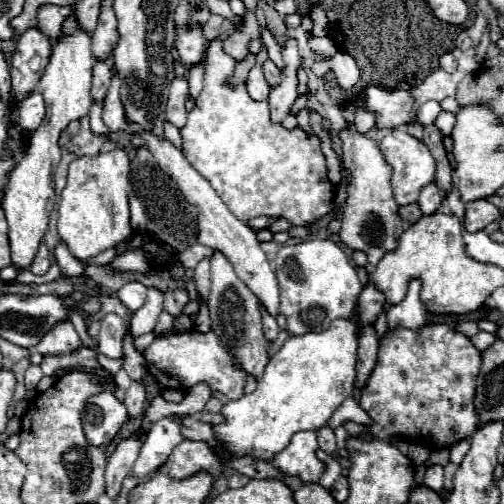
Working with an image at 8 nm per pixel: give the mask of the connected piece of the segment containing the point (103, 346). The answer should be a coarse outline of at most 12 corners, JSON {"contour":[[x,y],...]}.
{"contour":[[117,313],[101,319],[99,351],[123,357],[125,321]]}

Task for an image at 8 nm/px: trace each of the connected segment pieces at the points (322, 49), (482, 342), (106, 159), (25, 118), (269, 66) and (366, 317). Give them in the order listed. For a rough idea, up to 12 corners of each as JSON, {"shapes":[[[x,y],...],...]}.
{"shapes":[[[311,37],[309,47],[323,55],[337,53],[333,39]],[[479,331],[471,337],[471,343],[485,351],[495,341],[493,333]],[[129,155],[69,165],[57,235],[83,263],[133,235]],[[39,93],[19,103],[19,127],[35,131],[45,117]],[[271,59],[265,61],[263,71],[269,85],[281,81],[281,71]],[[373,285],[359,295],[357,325],[373,325],[385,297]]]}

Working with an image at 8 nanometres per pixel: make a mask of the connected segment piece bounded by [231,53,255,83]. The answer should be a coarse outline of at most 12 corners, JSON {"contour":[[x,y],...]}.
{"contour":[[255,55],[239,61],[235,67],[233,83],[245,81],[249,69],[255,65]]}

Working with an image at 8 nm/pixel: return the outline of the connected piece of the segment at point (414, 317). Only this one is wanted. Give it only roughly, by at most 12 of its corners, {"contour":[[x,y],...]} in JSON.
{"contour":[[411,281],[405,299],[387,309],[389,329],[421,329],[427,311],[421,283]]}

